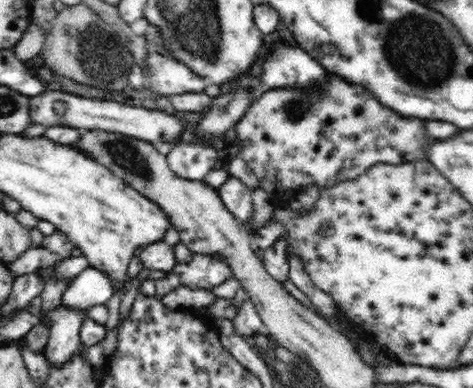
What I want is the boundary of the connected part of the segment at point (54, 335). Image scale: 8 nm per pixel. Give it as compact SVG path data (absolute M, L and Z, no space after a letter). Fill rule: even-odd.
M59 306L54 310L48 311L47 316L43 318L51 329L49 341L43 348L43 353L51 367L63 367L67 362L74 358L73 354L77 352L79 346L82 345L80 340L80 330L83 320L88 317L88 313L67 309L67 307Z

